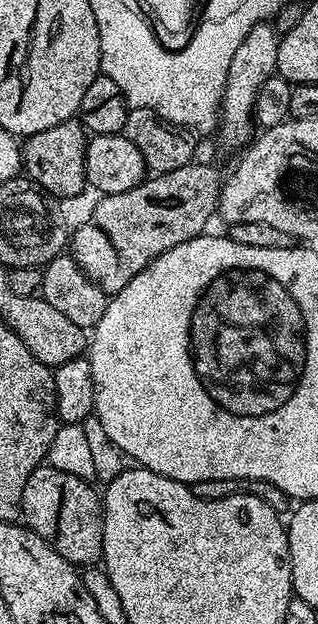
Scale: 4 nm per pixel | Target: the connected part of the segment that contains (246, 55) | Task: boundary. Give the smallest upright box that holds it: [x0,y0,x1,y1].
[217,23,280,147]

